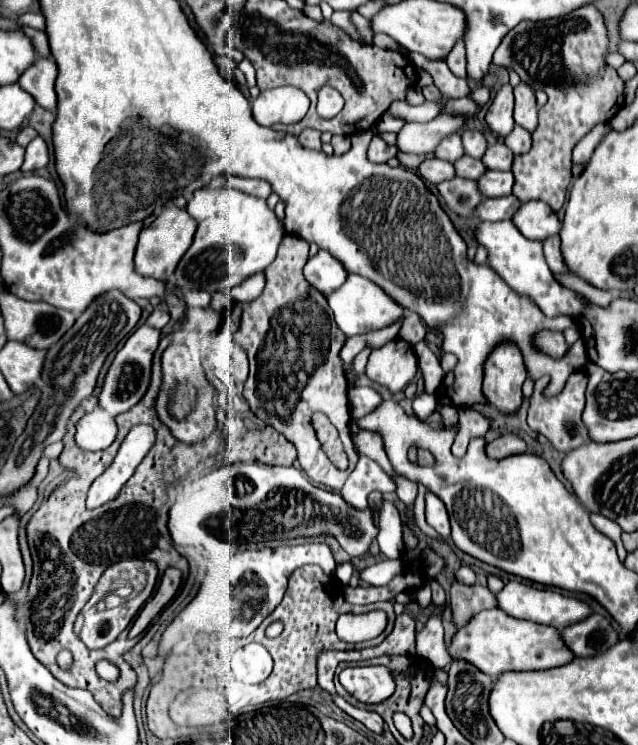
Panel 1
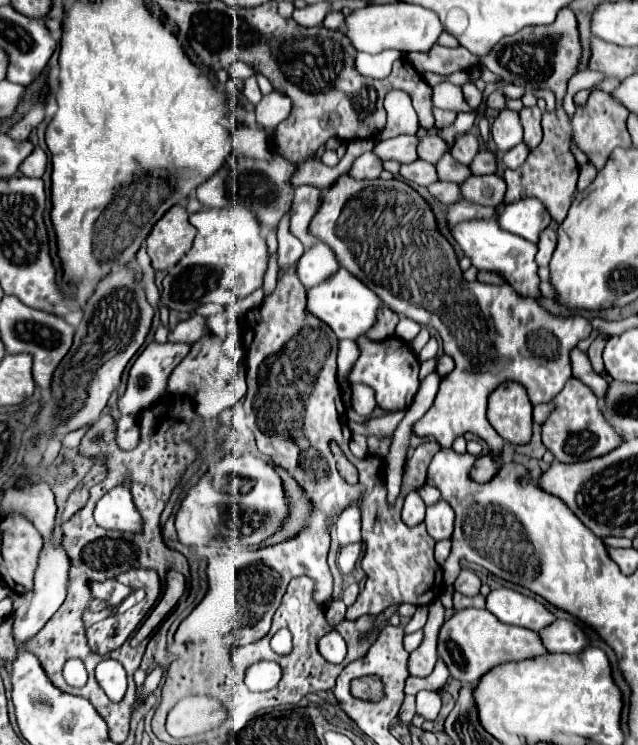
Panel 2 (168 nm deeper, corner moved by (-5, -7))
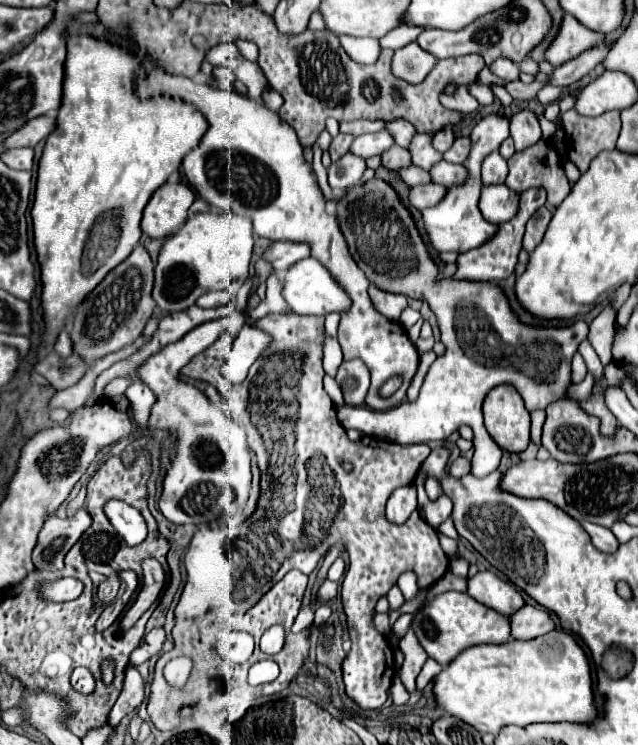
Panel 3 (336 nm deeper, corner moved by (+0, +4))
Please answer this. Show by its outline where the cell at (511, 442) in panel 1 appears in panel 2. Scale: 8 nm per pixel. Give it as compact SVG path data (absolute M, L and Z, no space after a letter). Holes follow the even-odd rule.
M484 454L484 456L480 456L480 458L474 462L474 466L472 466L472 470L470 470L470 480L484 484L484 482L492 480L496 472L498 472L498 470L496 470L494 460L492 460L488 454Z

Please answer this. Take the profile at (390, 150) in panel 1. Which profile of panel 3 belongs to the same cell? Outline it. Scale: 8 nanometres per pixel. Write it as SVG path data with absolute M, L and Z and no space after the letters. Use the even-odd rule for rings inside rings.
M353 153L343 155L337 163L331 163L329 167L329 185L335 191L345 191L351 185L357 185L365 173L367 165L363 157L357 157Z

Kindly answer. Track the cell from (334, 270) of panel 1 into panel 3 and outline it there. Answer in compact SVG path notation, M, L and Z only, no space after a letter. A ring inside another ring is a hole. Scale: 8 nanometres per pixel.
M281 241L281 243L273 243L267 251L265 251L265 261L269 261L273 265L273 269L281 275L285 273L285 269L289 269L289 265L295 265L297 261L309 257L309 245L301 245L297 241Z

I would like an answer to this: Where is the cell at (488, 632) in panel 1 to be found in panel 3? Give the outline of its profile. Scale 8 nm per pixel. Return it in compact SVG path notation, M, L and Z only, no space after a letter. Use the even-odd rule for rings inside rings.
M447 591L443 595L437 595L427 605L423 605L413 617L413 629L427 655L433 657L443 667L449 665L449 661L453 661L467 647L475 647L481 643L501 645L511 639L509 619L505 615L481 605L467 593L457 593L457 591Z

